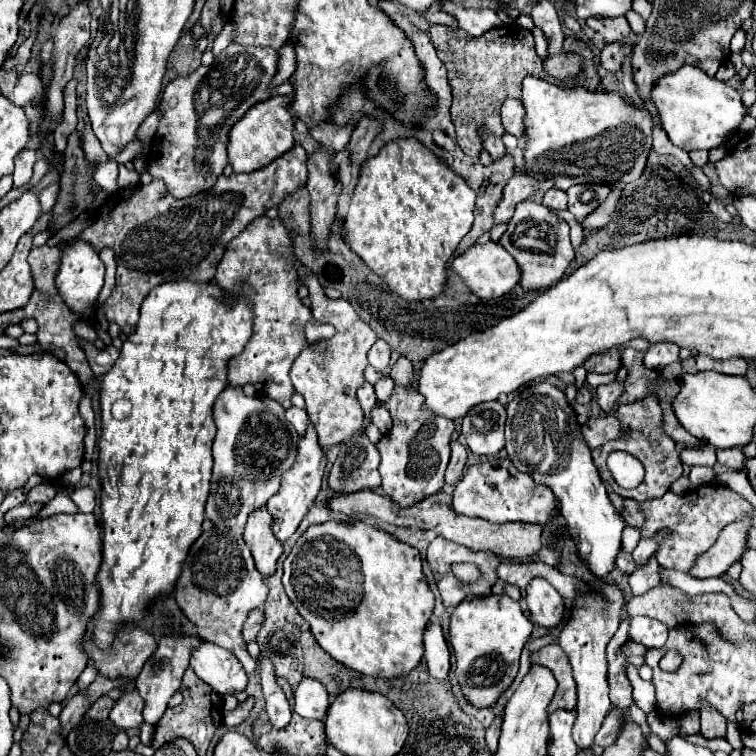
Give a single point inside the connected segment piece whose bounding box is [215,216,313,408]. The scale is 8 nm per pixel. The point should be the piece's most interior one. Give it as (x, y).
(278, 336)

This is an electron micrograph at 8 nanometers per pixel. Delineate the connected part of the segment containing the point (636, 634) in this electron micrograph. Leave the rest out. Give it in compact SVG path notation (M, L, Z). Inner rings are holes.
M635 616L631 620L629 638L647 648L663 648L663 644L667 642L667 634L669 628L663 622L653 620L649 616Z

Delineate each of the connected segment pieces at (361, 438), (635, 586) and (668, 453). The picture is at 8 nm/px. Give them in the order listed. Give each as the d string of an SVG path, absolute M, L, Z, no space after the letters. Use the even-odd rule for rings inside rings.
M361 432L339 446L339 456L329 472L329 488L335 492L357 492L379 488L379 450Z
M653 554L641 568L637 568L637 570L629 576L629 586L631 586L631 590L633 590L633 596L641 596L641 594L645 594L649 588L655 588L655 586L661 584L659 578L660 568L655 554Z
M649 392L643 400L639 402L633 402L633 404L621 404L615 412L615 416L619 418L621 425L625 433L621 438L615 440L615 442L607 442L605 446L601 446L599 450L593 450L593 460L599 468L599 474L601 478L611 486L613 492L617 492L619 496L623 498L633 498L637 502L643 502L643 500L651 500L651 498L661 498L669 488L671 484L683 474L683 468L681 468L681 460L679 460L679 452L677 452L677 446L675 442L663 432L661 428L661 408L659 408L659 398L655 392ZM613 450L625 450L629 454L633 454L635 458L641 460L641 464L645 466L645 480L633 488L633 490L625 490L625 488L619 488L615 484L615 480L609 476L609 470L605 466L605 458L609 452Z

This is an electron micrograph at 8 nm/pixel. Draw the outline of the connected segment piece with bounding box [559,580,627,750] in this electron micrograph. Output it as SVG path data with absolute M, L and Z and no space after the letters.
M583 580L579 584L583 588L577 588L569 618L559 634L559 646L567 652L577 682L577 720L573 726L573 740L579 748L589 750L597 730L603 724L603 718L611 710L607 682L607 644L619 628L627 600L625 592L615 584L601 584L599 588Z

